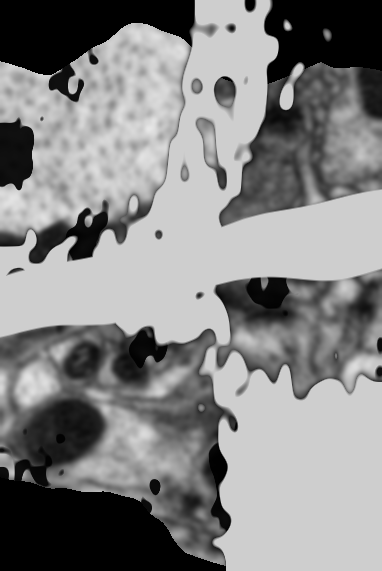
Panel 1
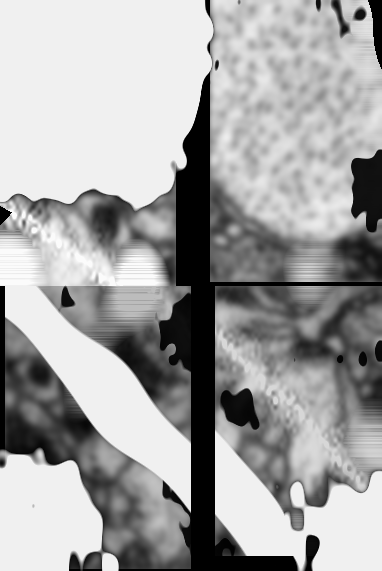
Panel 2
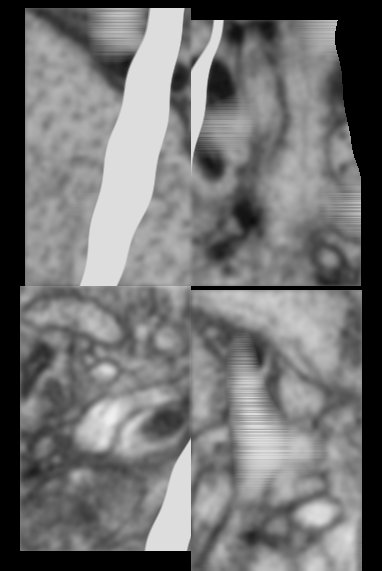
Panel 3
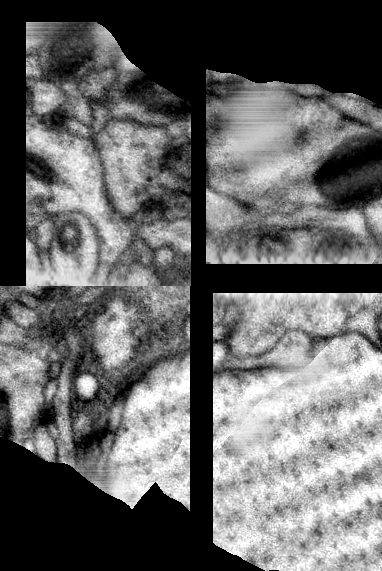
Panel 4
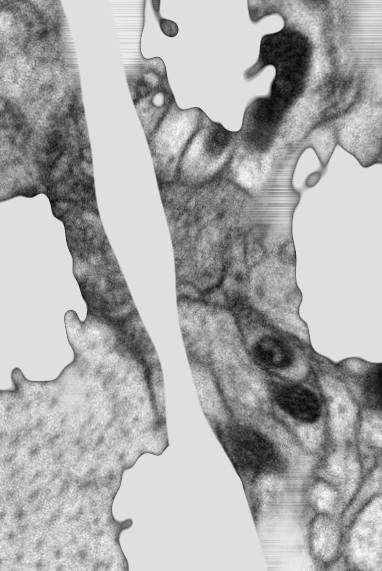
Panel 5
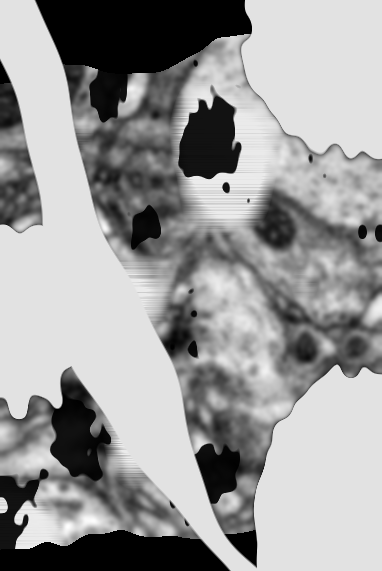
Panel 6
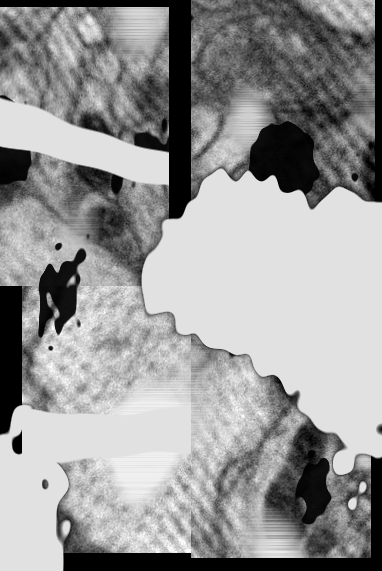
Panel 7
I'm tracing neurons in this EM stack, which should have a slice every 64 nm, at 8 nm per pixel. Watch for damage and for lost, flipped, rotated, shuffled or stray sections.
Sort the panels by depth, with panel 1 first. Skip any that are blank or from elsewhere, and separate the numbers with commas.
1, 2, 4, 5, 7, 3, 6

